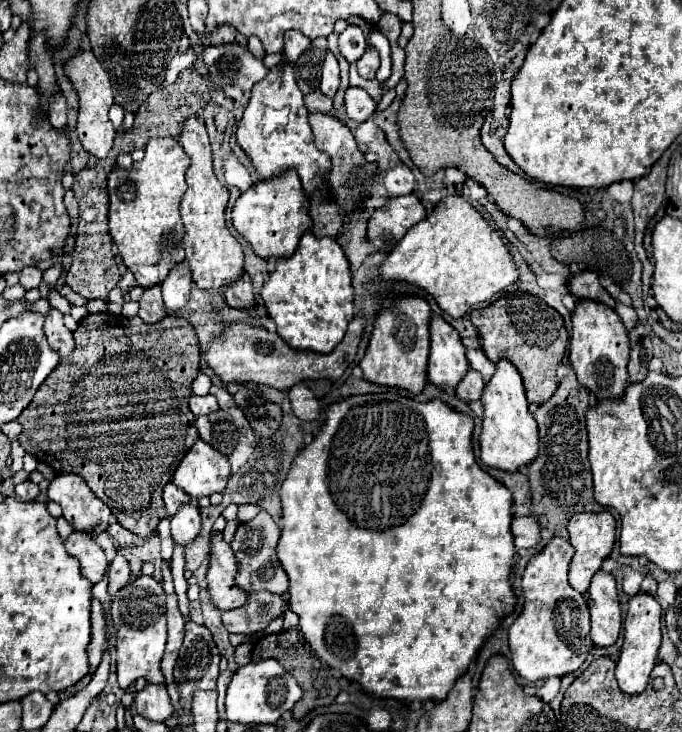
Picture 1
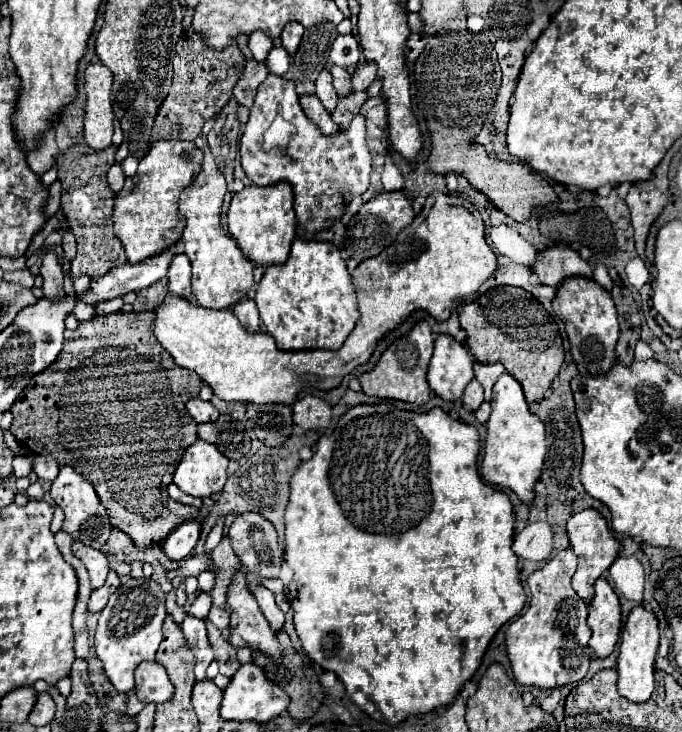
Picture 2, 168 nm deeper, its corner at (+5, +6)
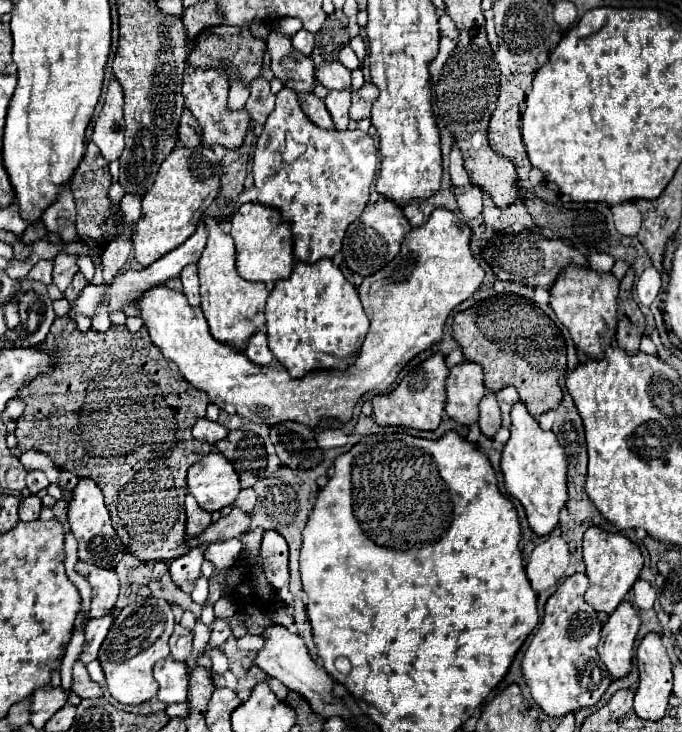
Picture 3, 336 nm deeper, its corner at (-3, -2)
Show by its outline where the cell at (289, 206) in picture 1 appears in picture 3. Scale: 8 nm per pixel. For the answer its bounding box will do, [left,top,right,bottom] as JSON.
[231,204,293,282]

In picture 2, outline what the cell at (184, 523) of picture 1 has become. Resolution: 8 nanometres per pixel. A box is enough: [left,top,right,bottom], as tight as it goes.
[165,518,201,560]

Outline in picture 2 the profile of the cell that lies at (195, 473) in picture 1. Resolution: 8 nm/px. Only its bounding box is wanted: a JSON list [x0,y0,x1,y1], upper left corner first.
[173,438,229,496]

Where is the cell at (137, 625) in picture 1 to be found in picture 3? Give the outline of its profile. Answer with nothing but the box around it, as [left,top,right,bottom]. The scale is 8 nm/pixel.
[99,598,173,706]

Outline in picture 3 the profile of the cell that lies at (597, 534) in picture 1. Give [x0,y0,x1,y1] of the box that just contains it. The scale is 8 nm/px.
[583,528,643,612]

